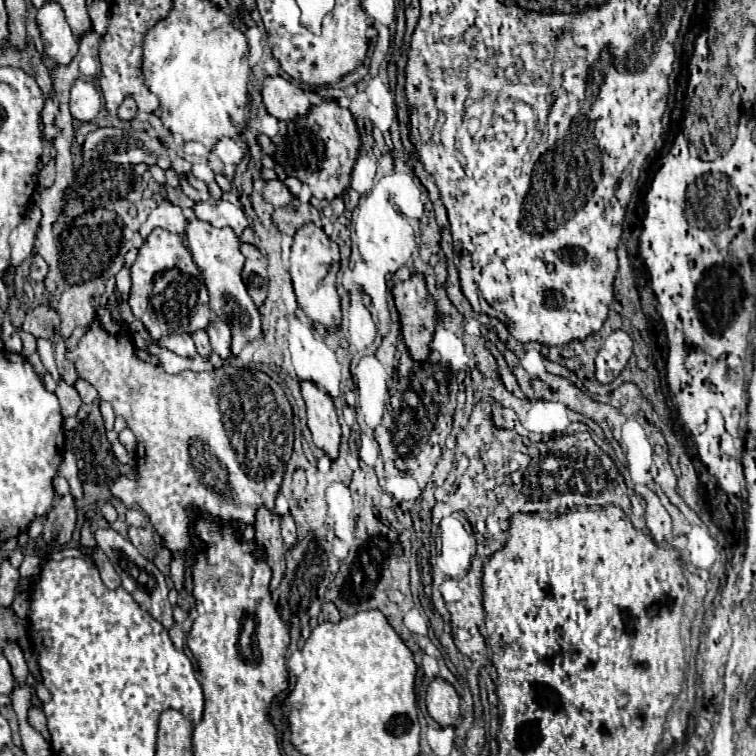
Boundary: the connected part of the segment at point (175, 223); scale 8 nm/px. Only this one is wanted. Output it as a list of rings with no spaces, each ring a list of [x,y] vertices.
[[[161,202],[147,218],[147,222],[141,226],[139,234],[143,240],[153,232],[153,228],[169,228],[173,234],[183,234],[185,232],[185,216],[179,206],[171,202]]]

